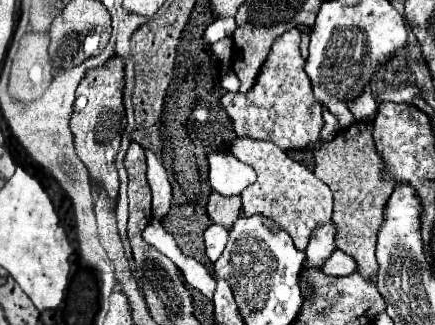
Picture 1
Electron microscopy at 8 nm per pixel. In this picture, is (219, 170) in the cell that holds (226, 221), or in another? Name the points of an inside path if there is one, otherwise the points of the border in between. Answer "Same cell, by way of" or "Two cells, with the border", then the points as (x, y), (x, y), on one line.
Two cells, with the border (212, 191), (216, 191), (217, 193), (219, 193), (219, 195), (223, 195), (223, 197), (232, 197), (237, 195), (241, 196)

